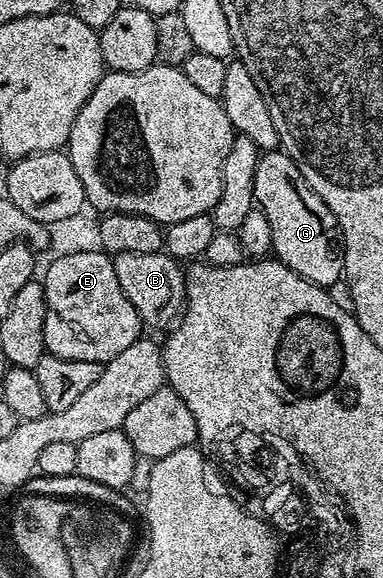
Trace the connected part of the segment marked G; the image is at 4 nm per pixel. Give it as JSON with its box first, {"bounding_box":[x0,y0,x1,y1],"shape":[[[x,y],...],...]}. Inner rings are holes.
{"bounding_box":[253,151,343,287],"shape":[[[282,151],[264,152],[257,163],[253,191],[257,208],[265,213],[266,219],[269,219],[272,232],[270,252],[279,262],[285,267],[297,271],[297,275],[309,279],[315,285],[329,287],[340,281],[343,277],[343,246],[339,224],[333,211],[329,211],[329,207],[325,207],[321,195],[317,195],[317,191],[313,191],[313,187],[309,187],[309,183],[305,183],[305,175],[301,175],[297,163],[293,163],[291,156]]]}

